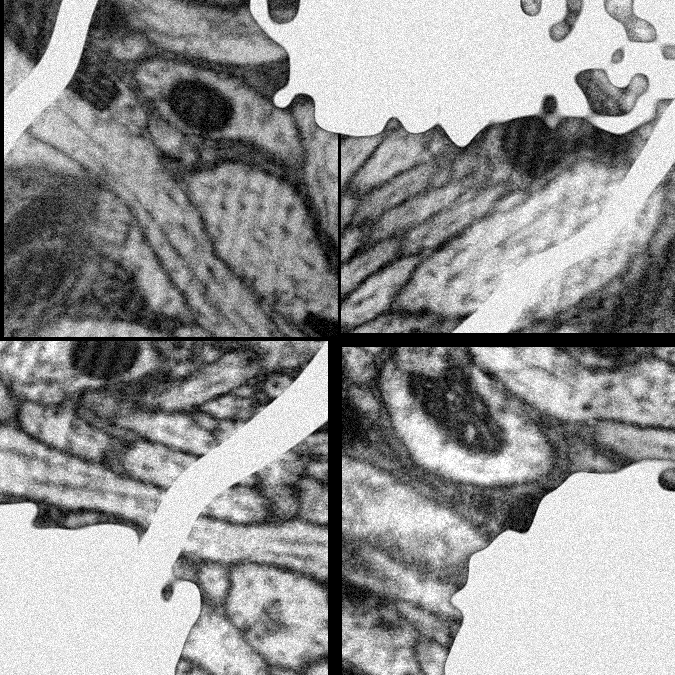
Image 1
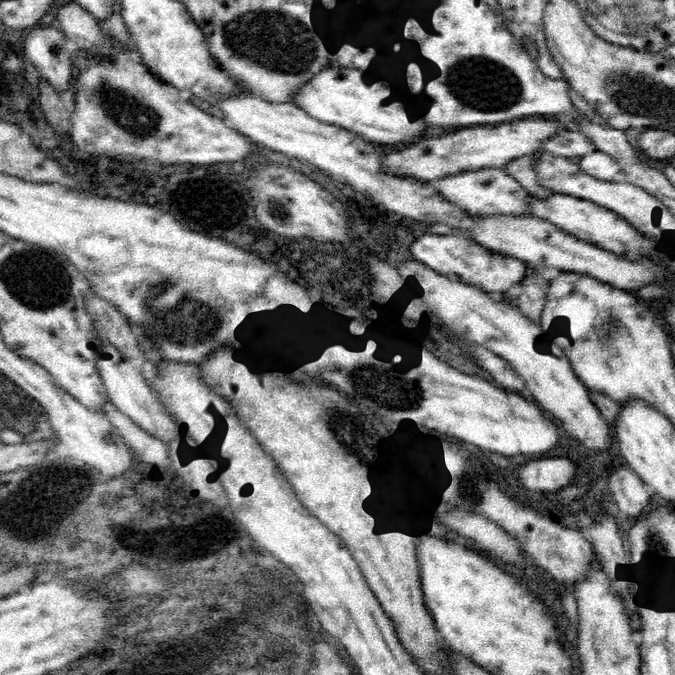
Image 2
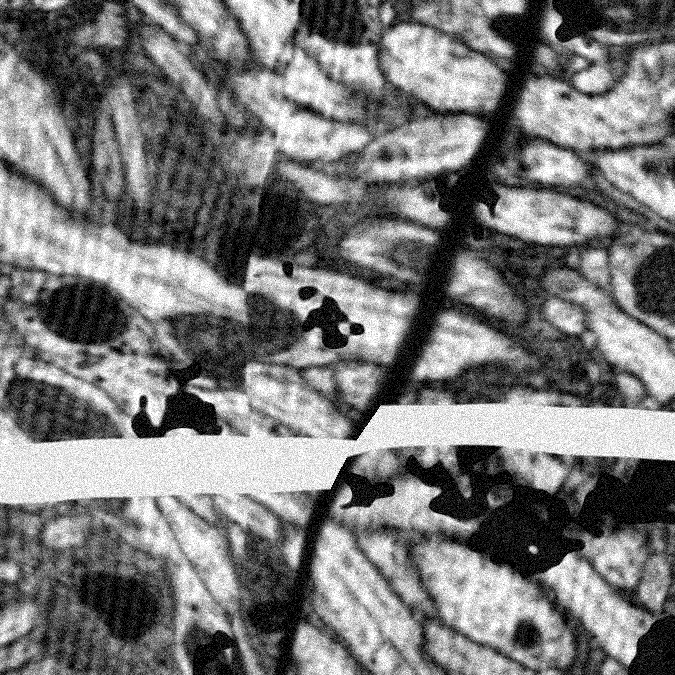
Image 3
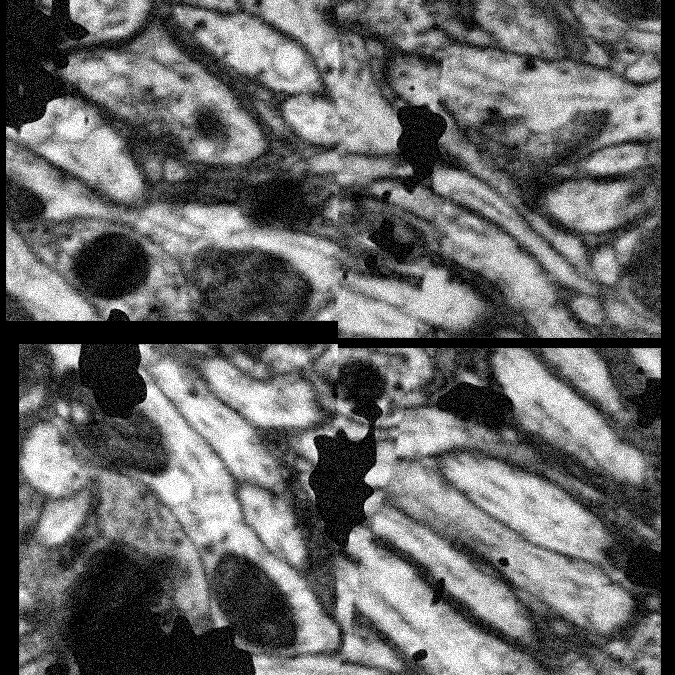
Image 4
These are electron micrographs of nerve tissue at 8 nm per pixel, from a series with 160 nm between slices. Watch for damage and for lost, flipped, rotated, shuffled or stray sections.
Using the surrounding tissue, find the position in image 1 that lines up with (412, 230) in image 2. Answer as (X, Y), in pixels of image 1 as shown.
(74, 517)

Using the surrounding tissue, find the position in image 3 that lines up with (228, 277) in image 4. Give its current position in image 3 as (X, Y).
(213, 339)

